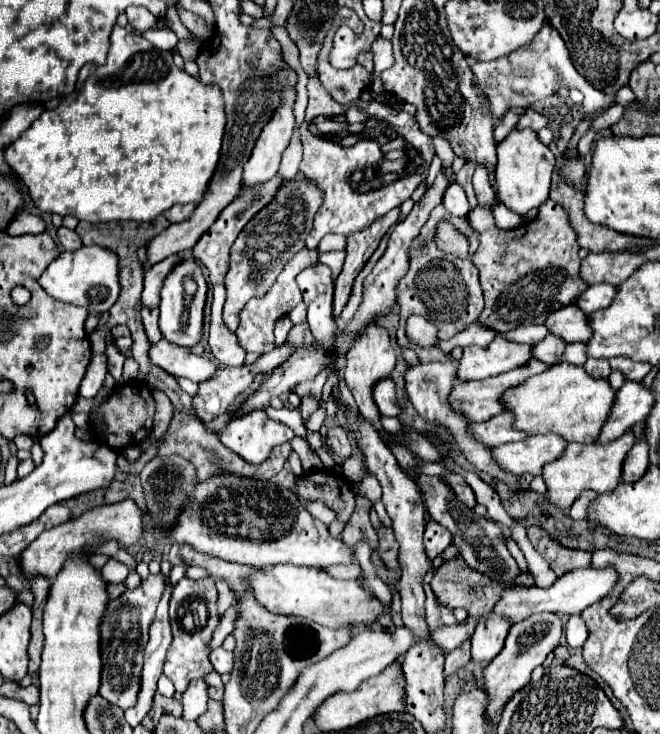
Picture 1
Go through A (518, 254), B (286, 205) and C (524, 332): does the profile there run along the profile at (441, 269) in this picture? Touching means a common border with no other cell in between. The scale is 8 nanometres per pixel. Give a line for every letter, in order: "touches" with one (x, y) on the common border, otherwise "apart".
A: touches (479, 284)
B: apart
C: apart

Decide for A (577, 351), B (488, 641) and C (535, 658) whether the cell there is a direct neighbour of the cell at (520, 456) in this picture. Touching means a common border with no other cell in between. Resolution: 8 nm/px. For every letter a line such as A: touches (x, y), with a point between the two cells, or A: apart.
A: apart
B: apart
C: apart

